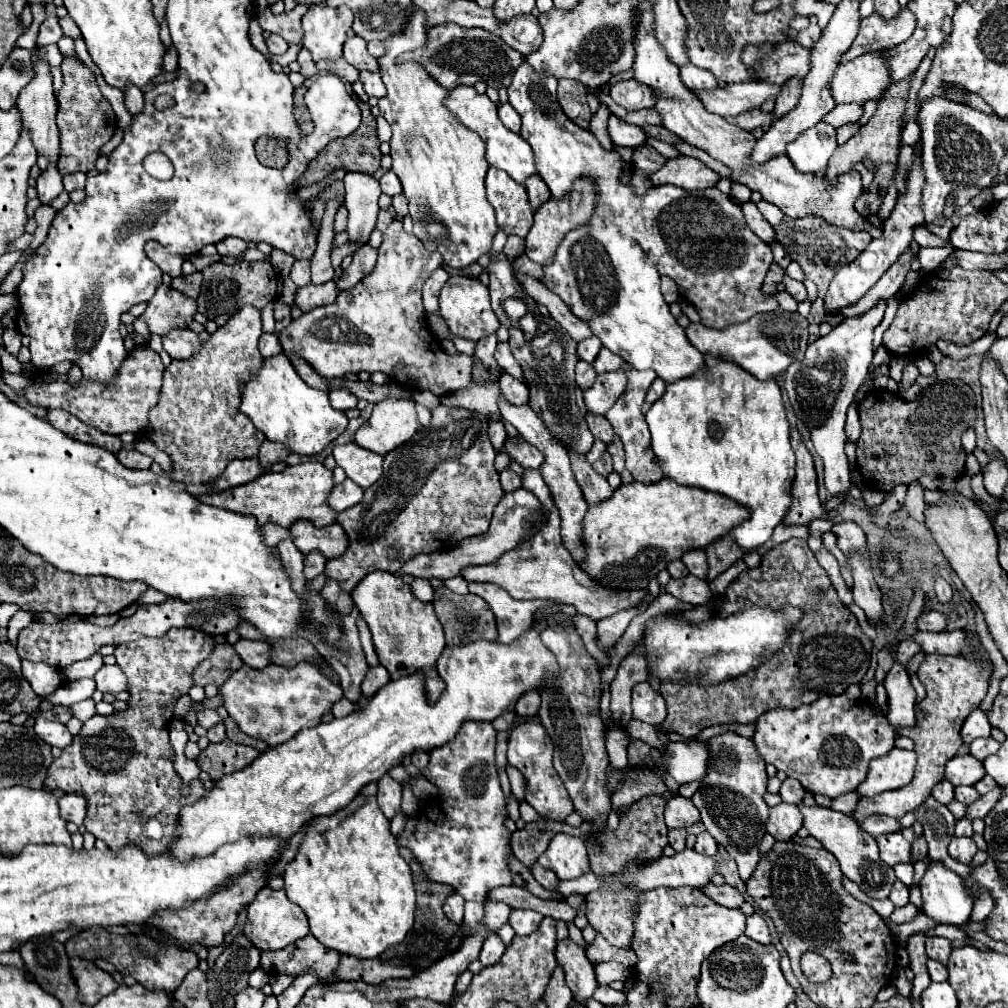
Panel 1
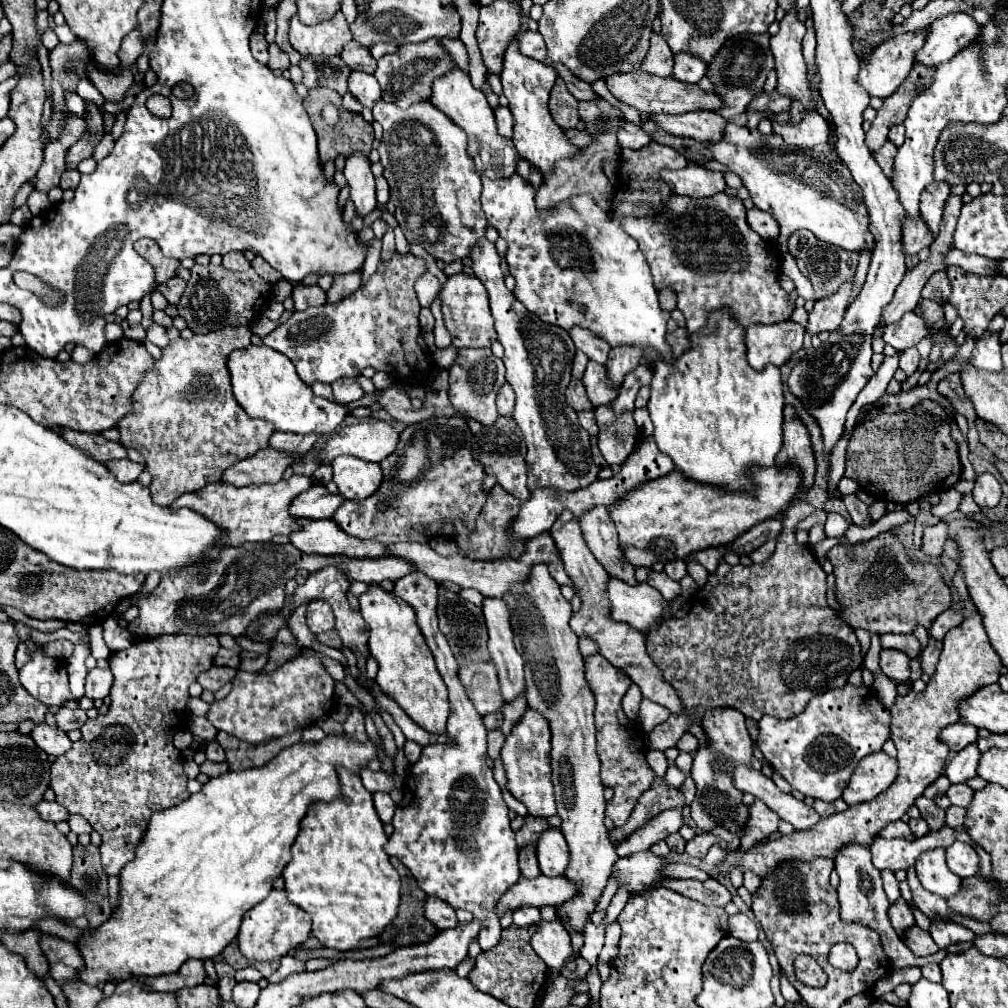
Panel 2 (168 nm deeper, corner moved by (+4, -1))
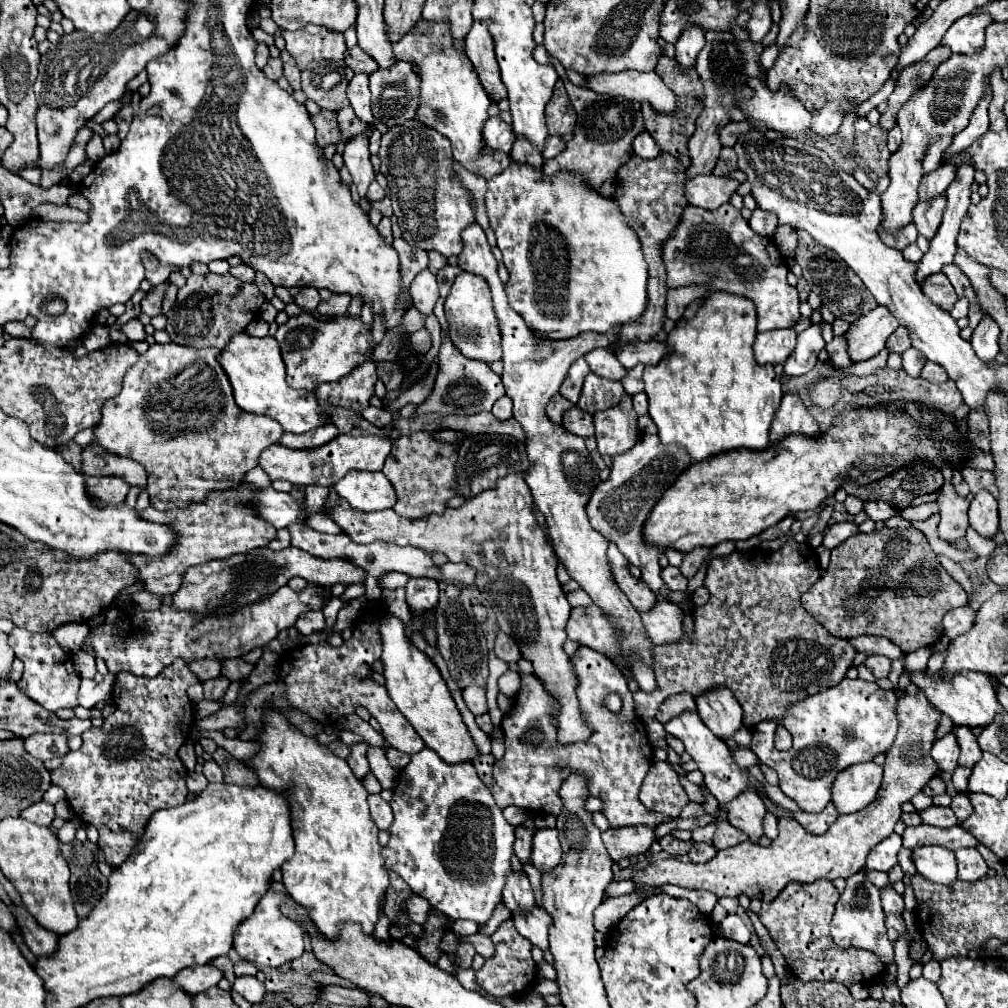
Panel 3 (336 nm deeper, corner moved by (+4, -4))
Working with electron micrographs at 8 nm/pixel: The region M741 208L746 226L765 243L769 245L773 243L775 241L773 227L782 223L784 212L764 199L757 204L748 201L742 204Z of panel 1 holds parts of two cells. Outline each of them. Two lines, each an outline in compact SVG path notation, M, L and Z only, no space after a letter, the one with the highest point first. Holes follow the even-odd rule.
M762 199L756 204L756 207L761 212L761 215L763 215L762 217L764 217L772 227L775 227L778 223L782 223L784 212L776 207L776 205Z
M748 201L741 205L743 215L745 217L746 226L762 241L771 244L775 241L774 228L768 221L762 217L761 212L757 209L756 204Z

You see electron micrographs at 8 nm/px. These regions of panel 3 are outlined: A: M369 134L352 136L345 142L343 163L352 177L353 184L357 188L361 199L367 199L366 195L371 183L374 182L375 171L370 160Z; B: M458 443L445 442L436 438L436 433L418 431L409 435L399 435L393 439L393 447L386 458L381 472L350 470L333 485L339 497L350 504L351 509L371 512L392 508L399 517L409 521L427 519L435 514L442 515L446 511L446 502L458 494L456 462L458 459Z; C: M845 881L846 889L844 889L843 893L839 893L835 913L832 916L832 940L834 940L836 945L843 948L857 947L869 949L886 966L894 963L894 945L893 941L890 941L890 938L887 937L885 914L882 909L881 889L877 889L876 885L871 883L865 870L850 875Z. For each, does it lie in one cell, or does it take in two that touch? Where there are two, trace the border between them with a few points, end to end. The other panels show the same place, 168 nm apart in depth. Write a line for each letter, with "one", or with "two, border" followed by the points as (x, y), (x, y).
A: one
B: two, border (380, 472), (393, 486), (395, 500), (392, 507)
C: one

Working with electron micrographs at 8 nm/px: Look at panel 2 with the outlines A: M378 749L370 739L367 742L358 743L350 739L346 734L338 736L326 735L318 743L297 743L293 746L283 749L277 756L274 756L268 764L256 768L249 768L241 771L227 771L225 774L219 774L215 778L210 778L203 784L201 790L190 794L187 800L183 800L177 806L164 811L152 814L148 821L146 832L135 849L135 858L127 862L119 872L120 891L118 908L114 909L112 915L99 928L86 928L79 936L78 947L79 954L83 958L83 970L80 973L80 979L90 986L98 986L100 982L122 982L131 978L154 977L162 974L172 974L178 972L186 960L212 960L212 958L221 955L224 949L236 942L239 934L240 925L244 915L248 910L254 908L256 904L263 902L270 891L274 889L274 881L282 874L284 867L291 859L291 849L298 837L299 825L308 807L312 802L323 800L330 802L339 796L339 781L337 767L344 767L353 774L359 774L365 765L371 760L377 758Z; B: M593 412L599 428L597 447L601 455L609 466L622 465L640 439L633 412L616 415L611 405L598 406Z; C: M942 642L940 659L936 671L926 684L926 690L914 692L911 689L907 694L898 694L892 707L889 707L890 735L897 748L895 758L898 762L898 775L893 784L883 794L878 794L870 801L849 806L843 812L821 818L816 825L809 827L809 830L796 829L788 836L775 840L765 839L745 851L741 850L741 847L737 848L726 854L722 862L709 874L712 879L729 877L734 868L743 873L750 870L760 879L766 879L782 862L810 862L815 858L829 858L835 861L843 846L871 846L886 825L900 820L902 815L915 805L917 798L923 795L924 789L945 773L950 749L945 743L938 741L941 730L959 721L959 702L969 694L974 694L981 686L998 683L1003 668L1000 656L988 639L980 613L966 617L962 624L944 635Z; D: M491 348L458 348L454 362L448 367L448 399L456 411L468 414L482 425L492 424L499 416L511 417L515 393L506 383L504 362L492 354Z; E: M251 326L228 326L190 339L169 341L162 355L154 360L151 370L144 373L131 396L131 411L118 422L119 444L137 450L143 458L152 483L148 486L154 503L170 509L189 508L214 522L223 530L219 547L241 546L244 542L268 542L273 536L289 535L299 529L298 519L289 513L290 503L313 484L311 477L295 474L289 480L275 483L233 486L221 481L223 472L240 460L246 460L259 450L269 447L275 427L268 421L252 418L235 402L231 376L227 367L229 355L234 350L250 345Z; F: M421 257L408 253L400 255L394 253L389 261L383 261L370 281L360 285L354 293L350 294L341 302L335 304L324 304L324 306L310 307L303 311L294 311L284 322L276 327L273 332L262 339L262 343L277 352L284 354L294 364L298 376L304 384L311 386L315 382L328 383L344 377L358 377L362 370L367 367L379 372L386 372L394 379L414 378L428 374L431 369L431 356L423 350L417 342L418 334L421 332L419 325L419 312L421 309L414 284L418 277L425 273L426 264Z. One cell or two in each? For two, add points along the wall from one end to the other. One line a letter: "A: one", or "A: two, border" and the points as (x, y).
A: one
B: one
C: one
D: two, border (505, 383), (497, 391), (494, 400), (499, 415)
E: two, border (220, 481), (204, 485), (192, 492), (182, 493), (168, 506)
F: one

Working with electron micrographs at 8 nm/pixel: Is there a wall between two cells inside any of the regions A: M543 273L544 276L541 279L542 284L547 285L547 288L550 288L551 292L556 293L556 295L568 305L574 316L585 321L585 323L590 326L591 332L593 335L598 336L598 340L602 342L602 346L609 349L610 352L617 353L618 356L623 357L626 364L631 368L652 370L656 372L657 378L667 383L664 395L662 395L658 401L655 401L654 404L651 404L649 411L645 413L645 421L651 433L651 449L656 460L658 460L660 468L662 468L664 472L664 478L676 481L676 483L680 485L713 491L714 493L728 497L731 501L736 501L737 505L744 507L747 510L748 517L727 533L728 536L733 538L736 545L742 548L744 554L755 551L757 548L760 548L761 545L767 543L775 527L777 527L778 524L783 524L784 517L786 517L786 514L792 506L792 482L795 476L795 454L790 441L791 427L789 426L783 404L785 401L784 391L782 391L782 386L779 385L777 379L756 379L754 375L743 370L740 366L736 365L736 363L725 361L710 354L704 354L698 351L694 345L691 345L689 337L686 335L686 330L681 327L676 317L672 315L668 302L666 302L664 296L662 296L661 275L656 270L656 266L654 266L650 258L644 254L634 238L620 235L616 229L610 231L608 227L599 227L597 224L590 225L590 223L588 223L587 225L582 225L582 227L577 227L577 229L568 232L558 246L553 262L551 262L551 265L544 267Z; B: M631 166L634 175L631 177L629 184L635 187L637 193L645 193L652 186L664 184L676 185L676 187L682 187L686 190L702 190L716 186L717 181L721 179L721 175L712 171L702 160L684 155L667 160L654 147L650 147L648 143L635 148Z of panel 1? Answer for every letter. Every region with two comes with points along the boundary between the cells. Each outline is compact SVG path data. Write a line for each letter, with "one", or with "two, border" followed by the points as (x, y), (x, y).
A: two, border (705, 354), (706, 368), (704, 370), (699, 370), (689, 377), (674, 380), (667, 384)
B: two, border (667, 160), (648, 177), (652, 185)

